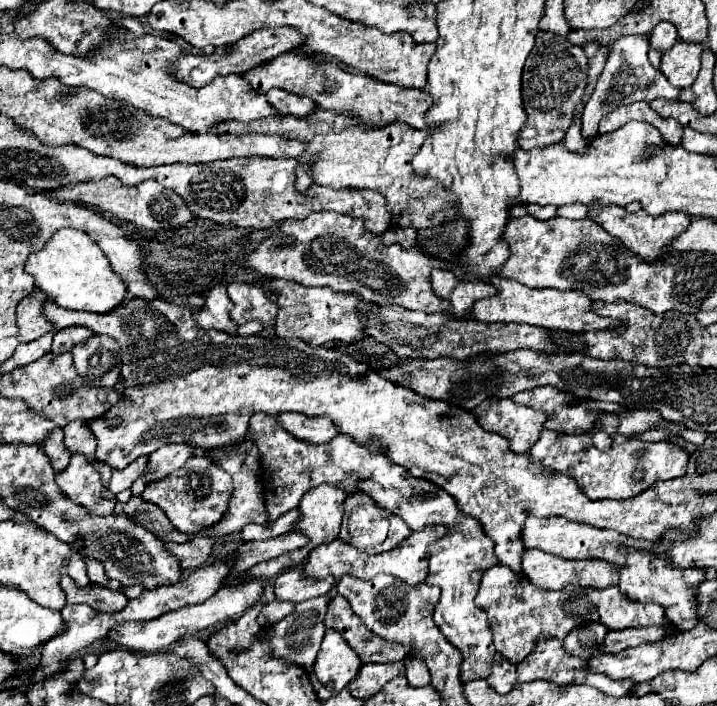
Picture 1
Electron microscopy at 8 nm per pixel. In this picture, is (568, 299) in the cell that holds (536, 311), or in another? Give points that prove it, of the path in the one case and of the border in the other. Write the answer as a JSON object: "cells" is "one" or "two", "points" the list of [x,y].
{"cells":"one","points":[[553,306]]}

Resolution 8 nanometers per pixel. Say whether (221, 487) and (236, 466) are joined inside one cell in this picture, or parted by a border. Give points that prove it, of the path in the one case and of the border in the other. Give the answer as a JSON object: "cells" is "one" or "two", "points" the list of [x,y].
{"cells":"two","points":[[197,533],[219,522],[227,511],[233,491],[231,475],[219,463],[209,458],[208,453]]}

